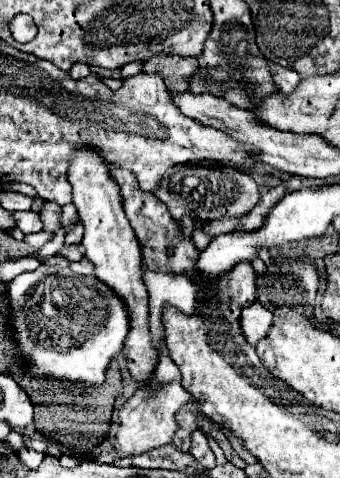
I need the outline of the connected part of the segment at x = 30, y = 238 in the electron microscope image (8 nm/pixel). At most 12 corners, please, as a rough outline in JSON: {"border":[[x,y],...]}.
{"border":[[50,232],[26,234],[24,242],[40,248],[50,238]]}

